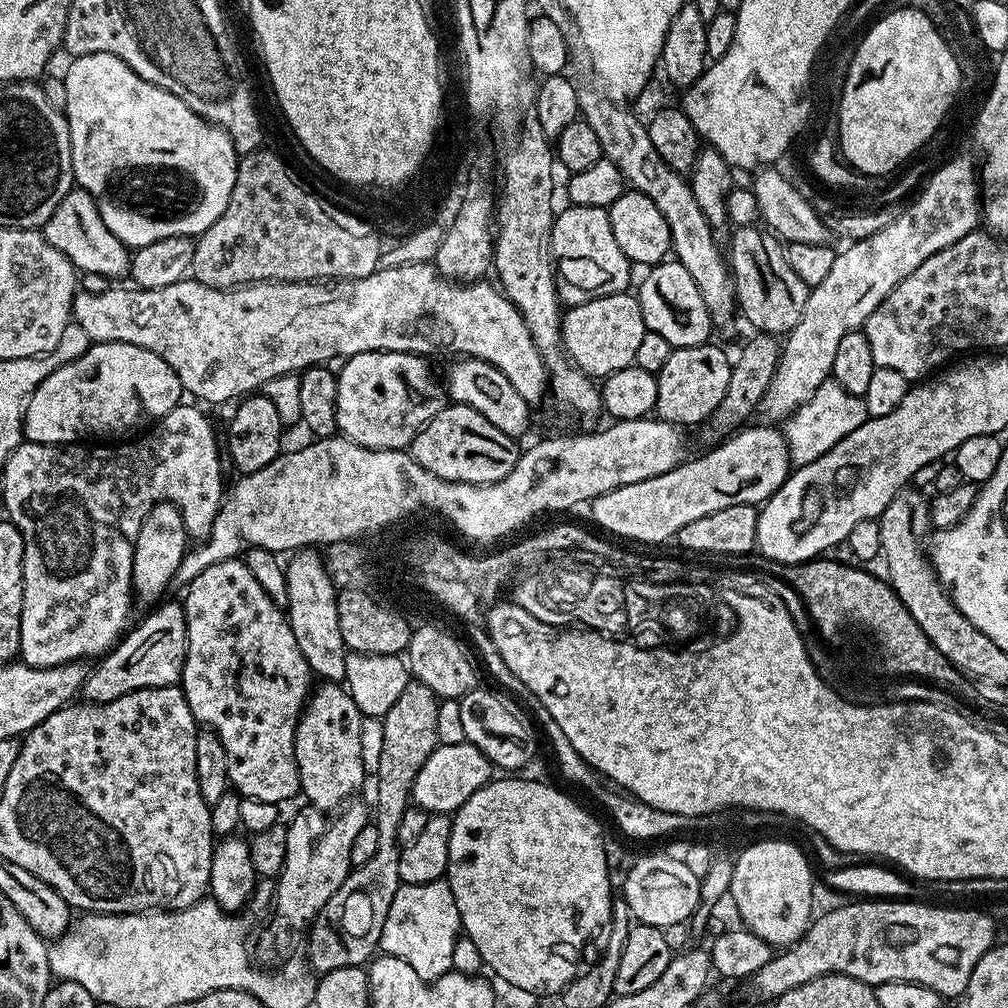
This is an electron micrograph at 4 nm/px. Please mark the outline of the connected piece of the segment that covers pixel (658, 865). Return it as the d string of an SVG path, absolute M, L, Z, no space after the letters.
M654 852L640 857L629 868L620 894L637 923L668 930L670 926L687 923L698 906L701 886L702 881L687 869L681 857Z

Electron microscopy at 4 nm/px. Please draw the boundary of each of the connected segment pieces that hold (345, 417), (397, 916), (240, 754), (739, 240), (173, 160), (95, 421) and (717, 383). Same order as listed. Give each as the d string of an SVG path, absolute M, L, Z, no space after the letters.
M363 352L347 357L338 368L338 398L336 399L336 427L339 435L367 448L395 448L404 450L420 433L424 425L439 414L441 405L424 404L424 387L432 380L429 361L413 352Z
M447 879L425 884L401 883L394 902L390 902L386 926L382 926L380 948L387 955L402 958L402 962L414 966L418 978L431 982L453 971L454 946L461 932L458 902L454 902Z
M233 558L223 560L217 564L206 564L199 569L200 572L188 584L188 593L182 597L186 630L188 631L188 649L184 659L184 674L182 687L184 697L194 714L194 718L204 726L216 731L228 755L228 782L241 797L249 796L260 804L280 804L292 795L300 792L300 775L296 765L296 724L300 720L300 713L304 711L305 703L310 695L308 676L310 669L302 650L298 650L298 642L294 638L294 630L289 624L287 615L282 611L281 605L276 604L268 597L266 590L258 586L258 578L250 574L244 565L243 559Z
M740 226L732 236L732 256L730 252L730 273L734 281L736 303L739 311L756 327L760 334L787 334L802 319L802 310L806 310L806 302L810 289L794 270L790 270L788 253L785 245L771 231L759 232L756 226Z
M103 52L102 54L77 56L71 63L68 73L63 73L62 79L66 86L64 115L68 118L68 129L70 130L72 178L75 187L84 189L95 198L98 210L102 214L102 222L106 222L110 234L118 237L130 250L150 246L151 243L158 242L160 239L174 239L178 236L199 238L220 217L222 210L226 210L226 202L230 202L230 190L234 190L238 153L227 132L223 128L218 128L203 120L194 110L190 110L190 106L186 106L186 102L182 102L182 98L171 96L166 89L151 84L148 80L143 80L130 65L122 62L122 58L118 58L114 54Z
M126 342L93 343L86 354L54 370L54 374L50 374L33 390L32 397L24 405L23 435L34 444L120 442L143 429L149 422L160 420L167 412L177 408L181 403L180 396L182 389L178 374L174 374L171 366L162 362L158 354L142 350L142 346L130 346Z
M715 342L690 346L689 348L673 348L670 358L666 358L666 366L656 376L658 382L658 398L655 415L670 424L703 425L722 402L726 394L726 386L730 386L732 360Z

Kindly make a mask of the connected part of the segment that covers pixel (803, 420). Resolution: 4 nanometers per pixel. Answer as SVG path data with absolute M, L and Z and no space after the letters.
M831 378L824 380L809 400L791 413L785 419L788 421L782 425L784 439L788 441L789 461L799 466L822 458L822 454L826 454L835 444L842 442L846 434L858 430L858 426L862 426L867 419L868 411L861 397L850 394Z

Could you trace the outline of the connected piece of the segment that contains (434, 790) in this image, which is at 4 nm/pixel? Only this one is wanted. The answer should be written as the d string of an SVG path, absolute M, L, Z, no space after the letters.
M440 744L430 758L426 758L422 770L418 770L418 778L412 787L412 800L415 807L423 808L429 814L454 814L467 802L470 794L489 783L493 776L494 766L473 744Z

